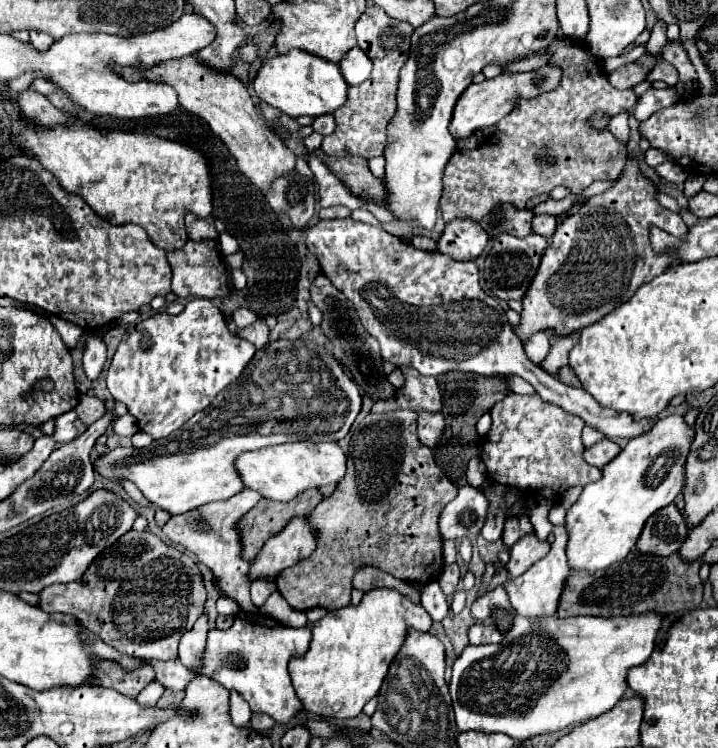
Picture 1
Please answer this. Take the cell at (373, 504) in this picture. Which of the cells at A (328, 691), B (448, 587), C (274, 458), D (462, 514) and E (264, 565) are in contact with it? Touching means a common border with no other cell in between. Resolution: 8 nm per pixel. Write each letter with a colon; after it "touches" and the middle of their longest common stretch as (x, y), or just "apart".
A: touches (339, 608)
B: touches (440, 573)
C: touches (345, 470)
D: touches (441, 512)
E: touches (308, 555)

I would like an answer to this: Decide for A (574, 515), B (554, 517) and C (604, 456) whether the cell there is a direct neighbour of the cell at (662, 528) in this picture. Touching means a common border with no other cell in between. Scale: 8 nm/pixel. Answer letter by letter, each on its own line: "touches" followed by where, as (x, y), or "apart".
A: touches (647, 520)
B: apart
C: apart

